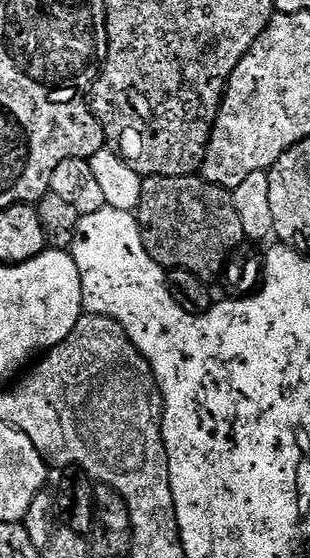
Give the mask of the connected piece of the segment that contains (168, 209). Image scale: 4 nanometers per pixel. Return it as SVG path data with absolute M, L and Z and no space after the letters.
M200 175L144 178L135 216L143 247L153 262L166 271L191 271L206 283L212 277L220 278L227 259L246 240L230 190L220 189Z

